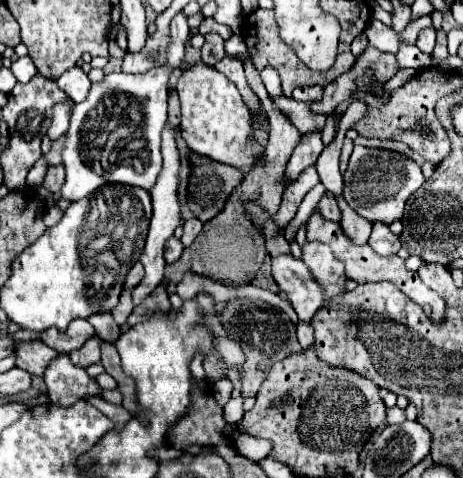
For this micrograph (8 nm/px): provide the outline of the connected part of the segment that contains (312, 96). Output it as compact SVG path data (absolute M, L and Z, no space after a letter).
M314 85L314 87L298 87L292 97L294 97L296 101L316 103L316 101L322 101L322 95L324 95L324 89L322 89L320 85Z

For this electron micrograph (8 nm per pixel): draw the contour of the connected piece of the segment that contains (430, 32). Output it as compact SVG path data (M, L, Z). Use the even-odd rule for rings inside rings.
M427 27L420 31L416 46L424 53L432 54L436 44L436 30L434 27Z

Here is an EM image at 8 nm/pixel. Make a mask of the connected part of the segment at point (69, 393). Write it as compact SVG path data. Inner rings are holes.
M68 355L52 359L44 371L44 383L48 387L50 401L54 405L72 405L84 395L98 395L96 381L78 365L72 365Z

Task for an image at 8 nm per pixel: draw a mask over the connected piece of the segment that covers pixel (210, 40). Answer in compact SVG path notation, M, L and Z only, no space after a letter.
M206 35L206 41L202 45L202 59L208 65L214 65L220 57L224 57L224 41L218 39L218 35Z

